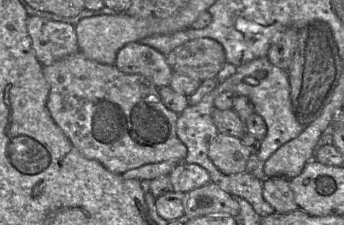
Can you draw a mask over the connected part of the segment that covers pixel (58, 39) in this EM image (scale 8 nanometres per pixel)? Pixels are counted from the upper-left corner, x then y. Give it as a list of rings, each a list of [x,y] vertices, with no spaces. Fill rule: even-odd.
[[[30,16],[27,30],[36,58],[43,66],[80,51],[74,25]]]

